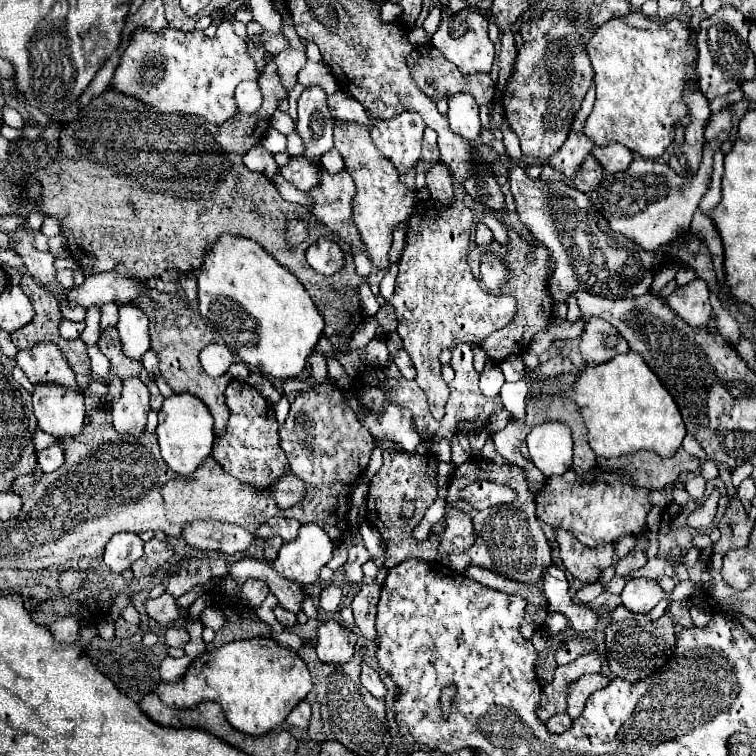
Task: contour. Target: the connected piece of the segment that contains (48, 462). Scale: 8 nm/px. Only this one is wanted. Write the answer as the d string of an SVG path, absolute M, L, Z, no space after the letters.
M61 443L51 445L43 451L39 451L39 455L37 455L37 463L43 469L43 473L51 473L51 471L59 469L63 465L63 459L65 457L63 457L63 445Z

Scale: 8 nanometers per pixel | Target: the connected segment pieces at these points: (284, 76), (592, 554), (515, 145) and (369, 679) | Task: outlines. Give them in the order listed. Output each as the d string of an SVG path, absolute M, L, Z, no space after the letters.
M291 21L283 23L283 33L285 33L285 37L289 39L291 49L285 51L285 53L275 55L273 61L277 63L279 79L281 79L281 83L283 83L283 87L285 87L285 91L291 91L291 89L295 87L295 83L297 83L297 73L299 73L299 69L301 69L301 67L305 65L305 61L307 61L307 55L305 55L305 45L301 43L299 35L295 33Z
M555 527L555 539L559 545L559 557L565 569L583 583L595 583L601 577L601 571L607 569L613 561L613 545L603 545L597 549L583 547L571 533Z
M505 120L501 124L500 130L503 135L503 143L506 146L507 153L509 154L510 157L514 158L514 151L516 151L516 149L521 148L517 135L508 126L509 124Z
M361 665L361 683L363 683L363 687L371 693L371 695L375 695L375 697L385 697L385 693L387 693L387 689L385 689L385 685L383 685L383 681L379 679L379 675L377 675L377 671L373 671L369 665Z

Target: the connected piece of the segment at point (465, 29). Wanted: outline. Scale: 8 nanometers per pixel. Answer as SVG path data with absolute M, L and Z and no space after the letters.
M465 9L449 19L443 19L439 23L439 29L433 33L431 43L463 73L479 73L479 71L489 73L491 71L491 65L495 59L495 47L487 35L487 17L475 9Z

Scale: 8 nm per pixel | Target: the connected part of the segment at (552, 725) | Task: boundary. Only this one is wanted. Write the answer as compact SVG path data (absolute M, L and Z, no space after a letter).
M559 713L559 715L553 715L549 721L547 721L547 729L551 731L551 733L563 733L563 731L567 731L569 727L571 727L571 717L567 715L567 713Z

